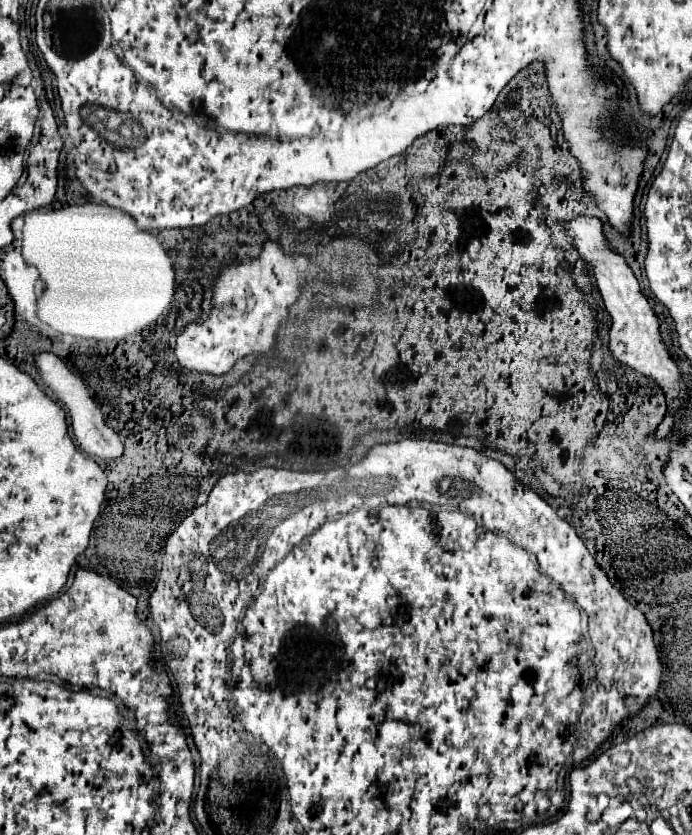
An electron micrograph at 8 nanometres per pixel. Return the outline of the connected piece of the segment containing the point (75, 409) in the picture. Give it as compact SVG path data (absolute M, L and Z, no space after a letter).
M38 351L34 355L34 365L40 373L40 379L42 383L52 391L52 395L66 405L70 417L72 417L72 431L74 431L74 437L76 437L76 443L82 447L82 451L86 451L88 455L96 455L96 457L102 457L102 459L116 459L122 455L124 447L122 447L122 441L118 437L118 433L114 433L106 423L104 423L104 417L102 417L102 411L98 409L98 405L90 399L84 383L80 377L76 377L62 361L58 355L50 353L50 351Z

